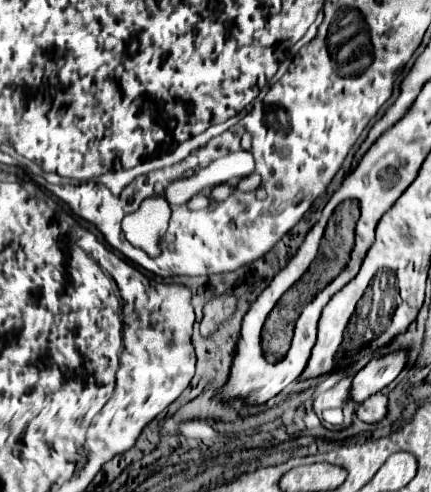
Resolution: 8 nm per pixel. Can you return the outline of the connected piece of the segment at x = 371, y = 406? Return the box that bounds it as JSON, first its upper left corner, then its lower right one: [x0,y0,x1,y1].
[357,393,387,423]

